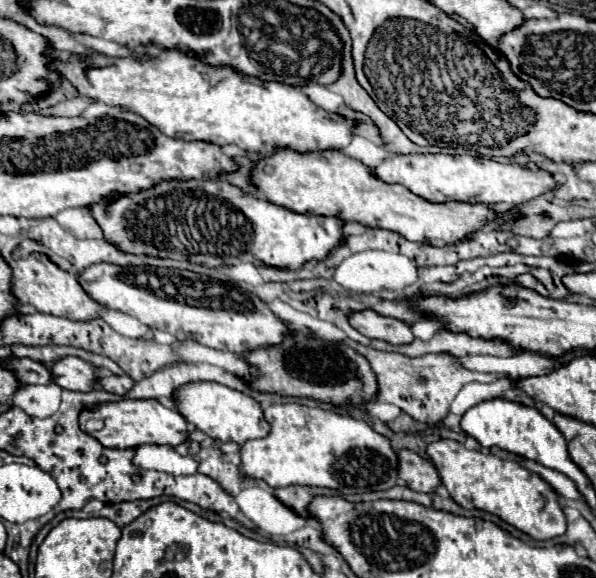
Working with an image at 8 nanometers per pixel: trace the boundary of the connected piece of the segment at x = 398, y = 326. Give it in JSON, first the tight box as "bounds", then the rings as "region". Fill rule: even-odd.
{"bounds":[350,310,414,344],"region":[[[372,310],[352,314],[350,324],[364,336],[384,340],[388,344],[412,344],[414,342],[414,336],[412,336],[412,330],[408,324],[404,324],[402,320],[396,320],[396,318],[380,316]]]}

